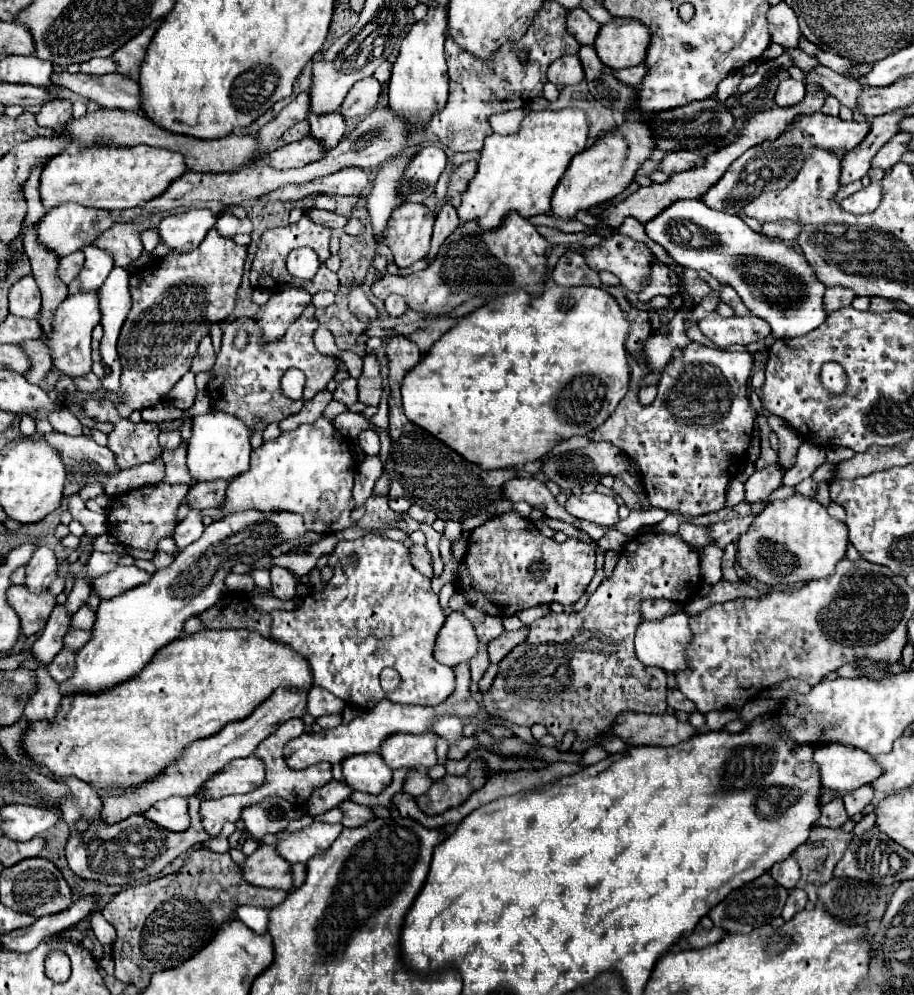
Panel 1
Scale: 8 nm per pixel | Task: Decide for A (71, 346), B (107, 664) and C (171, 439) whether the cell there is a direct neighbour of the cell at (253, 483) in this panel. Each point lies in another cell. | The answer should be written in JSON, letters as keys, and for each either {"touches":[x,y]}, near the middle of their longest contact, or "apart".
{"A":"apart","B":{"touches":[272,512]},"C":"apart"}

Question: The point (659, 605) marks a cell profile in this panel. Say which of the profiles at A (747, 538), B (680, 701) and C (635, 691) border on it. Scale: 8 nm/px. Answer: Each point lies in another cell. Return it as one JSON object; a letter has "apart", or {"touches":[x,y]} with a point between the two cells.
{"A":"apart","B":"apart","C":{"touches":[655,597]}}

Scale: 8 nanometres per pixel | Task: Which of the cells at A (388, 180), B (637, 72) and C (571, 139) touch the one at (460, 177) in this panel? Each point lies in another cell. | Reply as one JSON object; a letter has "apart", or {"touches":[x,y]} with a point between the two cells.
{"A":"apart","B":"apart","C":{"touches":[468,184]}}

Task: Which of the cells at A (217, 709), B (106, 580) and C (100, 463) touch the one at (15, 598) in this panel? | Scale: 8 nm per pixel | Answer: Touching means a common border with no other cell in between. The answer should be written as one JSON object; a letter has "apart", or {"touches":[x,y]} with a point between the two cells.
{"A":"apart","B":"apart","C":"apart"}

